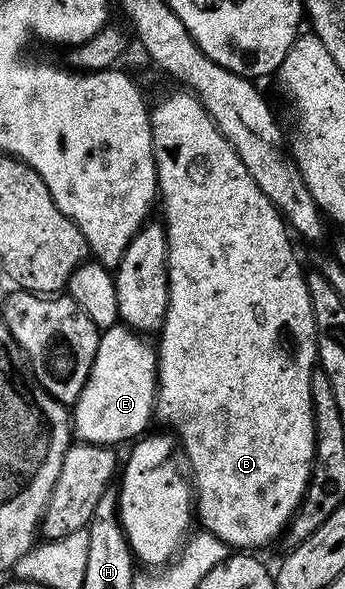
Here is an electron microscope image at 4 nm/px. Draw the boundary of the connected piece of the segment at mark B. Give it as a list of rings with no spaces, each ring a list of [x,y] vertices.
[[[180,88],[177,94],[172,94],[169,98],[161,100],[157,106],[153,105],[150,110],[152,119],[152,151],[154,152],[154,164],[156,165],[156,184],[158,187],[159,205],[164,205],[164,218],[162,217],[162,225],[166,236],[168,237],[168,291],[170,292],[170,300],[168,301],[168,311],[164,317],[164,324],[158,331],[158,361],[156,364],[156,408],[154,411],[155,421],[158,423],[165,422],[168,427],[174,431],[175,437],[178,439],[179,445],[182,447],[182,454],[188,457],[187,469],[190,471],[190,485],[194,491],[194,514],[201,522],[203,529],[212,533],[220,541],[224,541],[229,548],[235,548],[240,552],[255,551],[255,546],[264,546],[267,542],[272,542],[283,535],[284,530],[288,527],[289,520],[295,516],[300,508],[300,501],[304,499],[304,493],[308,487],[309,480],[312,479],[312,461],[316,455],[316,429],[314,428],[314,412],[312,411],[312,397],[310,396],[310,380],[312,379],[312,371],[317,365],[316,356],[316,325],[314,324],[314,308],[310,308],[310,292],[306,288],[306,270],[300,267],[300,258],[296,255],[296,250],[292,247],[293,235],[290,233],[289,227],[286,225],[283,214],[277,210],[276,206],[264,195],[262,188],[258,188],[258,184],[254,184],[254,176],[250,176],[250,172],[246,172],[246,164],[242,164],[242,160],[238,160],[238,152],[226,140],[226,136],[222,136],[222,132],[218,132],[218,128],[214,124],[214,120],[206,112],[206,108],[196,99],[191,92]]]

